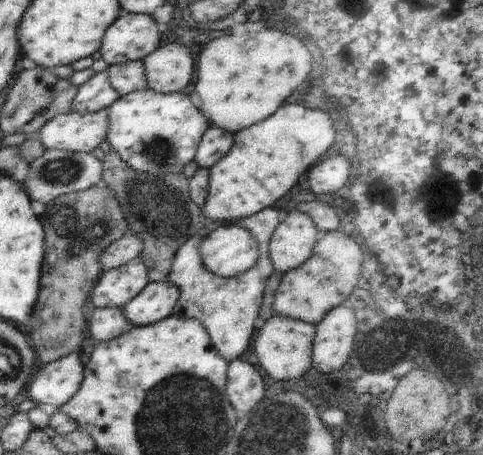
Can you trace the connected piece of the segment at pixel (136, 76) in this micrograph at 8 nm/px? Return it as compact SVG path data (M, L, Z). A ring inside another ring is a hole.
M141 59L108 65L111 86L120 96L148 88L146 70Z

